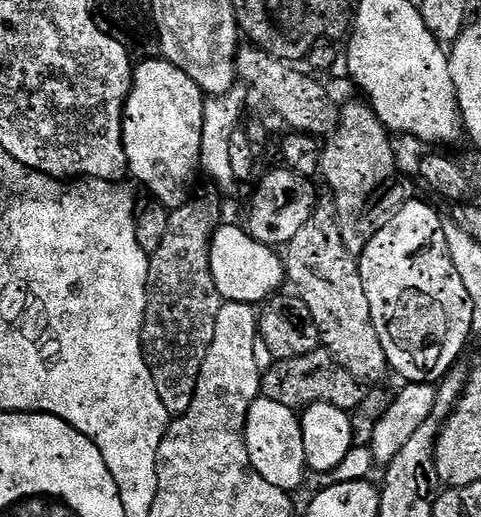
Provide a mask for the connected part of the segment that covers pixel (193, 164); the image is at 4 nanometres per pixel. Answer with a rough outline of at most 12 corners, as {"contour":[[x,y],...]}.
{"contour":[[159,57],[132,72],[128,174],[169,208],[201,169],[204,91]]}

